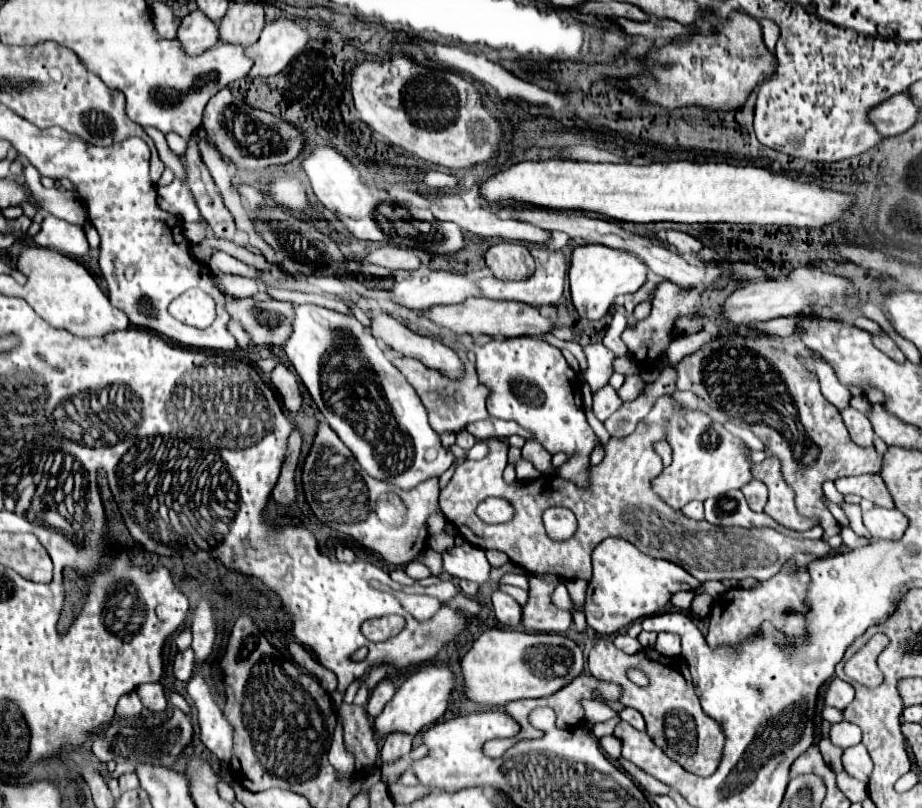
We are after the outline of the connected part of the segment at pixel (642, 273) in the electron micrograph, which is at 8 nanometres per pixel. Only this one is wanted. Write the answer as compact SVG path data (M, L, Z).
M602 244L576 246L572 252L570 272L568 272L574 308L586 320L600 320L608 312L616 296L638 292L646 282L646 276L648 276L648 268L644 266L644 262L640 262L640 258L636 258L636 254L614 250Z

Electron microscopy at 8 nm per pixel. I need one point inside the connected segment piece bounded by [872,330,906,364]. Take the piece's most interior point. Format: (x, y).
(882, 341)

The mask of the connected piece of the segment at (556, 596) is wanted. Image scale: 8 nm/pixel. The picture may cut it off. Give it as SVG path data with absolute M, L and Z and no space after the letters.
M564 584L556 586L556 590L552 592L552 604L554 604L556 608L560 608L560 610L568 610L568 612L572 610L574 602L570 600L570 594L568 594L568 590L566 590Z

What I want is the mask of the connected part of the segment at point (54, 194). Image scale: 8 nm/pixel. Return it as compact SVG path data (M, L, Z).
M24 160L24 172L22 174L24 174L32 194L40 200L42 210L46 210L50 214L56 214L62 220L80 224L80 226L86 224L86 220L88 220L86 208L84 208L82 200L74 192L58 192L56 188L46 190L42 186L42 182L40 182L38 170L30 162L26 162L26 160Z

